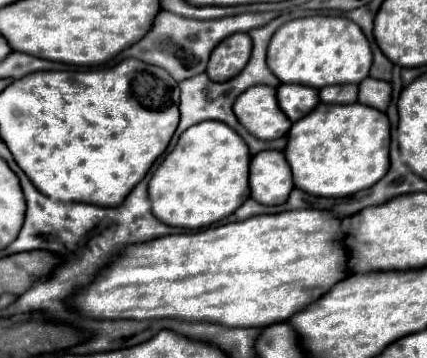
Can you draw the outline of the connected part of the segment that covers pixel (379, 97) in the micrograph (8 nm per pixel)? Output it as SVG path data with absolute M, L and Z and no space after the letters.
M366 77L360 85L358 85L358 103L374 107L378 111L386 111L388 103L390 103L390 95L392 95L392 87L388 81L378 81L372 77Z

